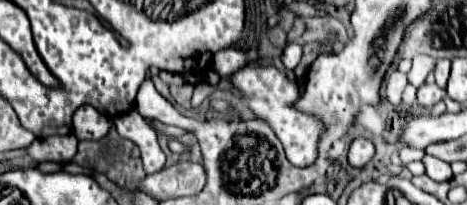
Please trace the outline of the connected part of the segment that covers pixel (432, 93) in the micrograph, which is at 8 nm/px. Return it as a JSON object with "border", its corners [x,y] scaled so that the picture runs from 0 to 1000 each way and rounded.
{"border":[[[906,410],[891,463],[893,498],[901,517],[923,527],[927,507],[936,507],[936,498],[944,498],[953,478],[953,439],[944,439],[936,410]]]}

